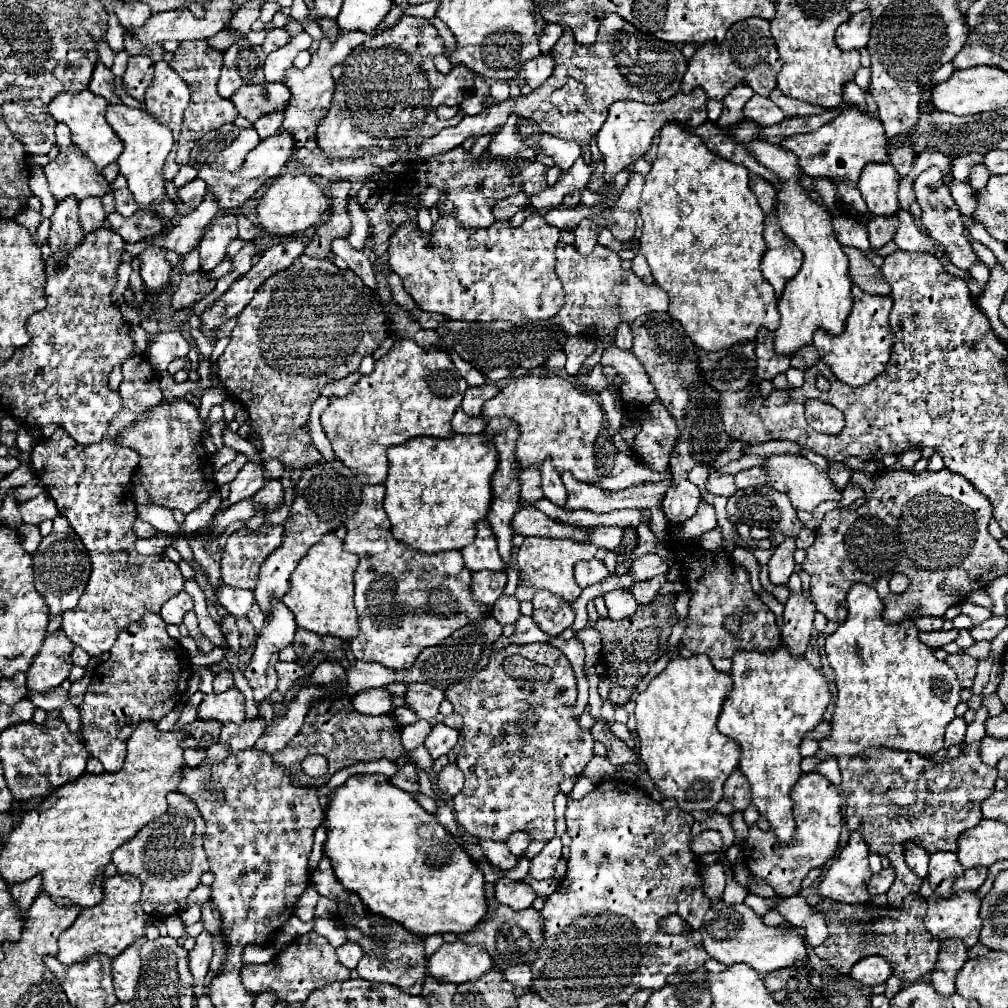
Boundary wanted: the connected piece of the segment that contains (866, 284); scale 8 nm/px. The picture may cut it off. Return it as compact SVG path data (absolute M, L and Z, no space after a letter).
M844 246L842 250L850 258L850 276L856 286L860 286L868 294L878 294L878 296L890 294L890 286L884 280L880 268L874 266L866 254L850 246Z

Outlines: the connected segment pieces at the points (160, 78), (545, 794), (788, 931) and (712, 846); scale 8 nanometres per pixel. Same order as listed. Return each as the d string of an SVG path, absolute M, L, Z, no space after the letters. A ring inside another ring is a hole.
M164 60L154 64L154 78L146 90L144 104L150 114L154 114L160 122L164 122L172 134L174 142L178 142L180 128L182 128L182 114L188 106L190 90L182 78L174 78L174 72Z
M546 642L526 646L508 644L506 648L492 652L488 666L476 676L450 686L446 690L446 700L454 706L454 712L464 718L464 726L460 730L462 750L456 764L466 774L466 782L460 794L452 798L456 820L468 834L480 840L490 838L504 842L508 834L522 830L528 832L532 840L548 842L554 836L552 804L560 790L560 782L564 778L580 776L588 760L594 756L594 738L590 730L582 730L574 718L576 676L568 658L562 654L562 650ZM506 656L512 656L512 678L502 672L502 658ZM526 660L550 668L550 680L540 680L536 672L526 668Z
M712 904L710 912L704 918L704 924L700 926L700 934L710 958L716 958L726 966L734 962L744 962L752 966L758 974L770 974L782 968L792 968L798 966L798 962L808 960L808 942L802 934L802 928L794 928L788 924L766 926L762 916L758 916L746 904Z
M704 830L694 842L690 842L690 848L696 852L696 856L704 856L708 852L720 852L722 836L718 830Z

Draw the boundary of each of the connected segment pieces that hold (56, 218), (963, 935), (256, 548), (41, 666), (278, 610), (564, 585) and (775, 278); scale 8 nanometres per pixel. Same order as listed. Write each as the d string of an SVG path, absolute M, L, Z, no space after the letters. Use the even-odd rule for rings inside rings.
M74 196L64 198L64 202L60 202L56 206L52 220L52 228L50 228L50 238L48 244L52 248L52 252L60 250L60 248L72 248L76 244L82 242L84 232L80 228L80 220L78 220L78 202Z
M974 892L954 894L952 898L926 898L928 912L924 916L926 930L938 940L960 938L966 948L976 946L982 920L978 916L980 898Z
M262 524L258 530L232 532L222 556L222 582L238 588L256 588L260 564L282 542L282 526Z
M62 630L48 634L42 650L28 670L28 692L50 692L52 688L58 688L68 678L72 648L74 644Z
M272 598L270 604L270 614L264 620L262 632L258 634L256 640L256 650L252 654L252 660L244 672L248 684L254 690L254 700L256 704L260 704L264 698L268 698L274 690L276 690L276 682L278 682L278 674L276 674L276 664L278 664L278 654L282 648L290 646L294 642L294 632L296 632L296 622L292 620L292 612L288 612L288 608L284 608L284 602L280 598Z
M524 538L518 548L518 572L520 584L516 590L516 598L520 602L532 600L532 596L540 590L548 590L556 596L562 596L566 602L576 600L582 590L574 580L574 564L580 560L590 560L596 554L596 546L590 542L574 542L574 540L552 540L552 538Z
M766 216L764 224L766 252L762 256L762 274L782 296L782 288L802 266L802 252L784 236L776 216Z

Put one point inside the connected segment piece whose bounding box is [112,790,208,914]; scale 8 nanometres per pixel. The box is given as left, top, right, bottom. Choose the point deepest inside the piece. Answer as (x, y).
(167, 856)

